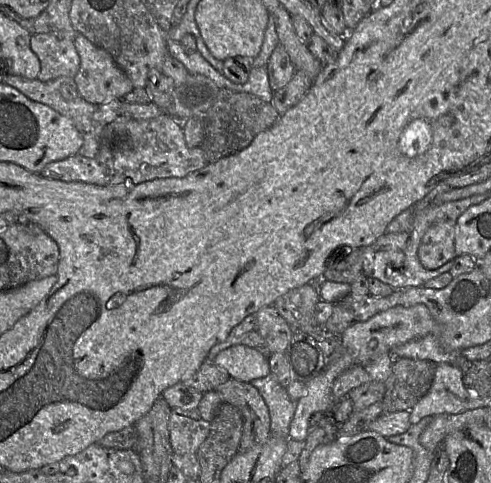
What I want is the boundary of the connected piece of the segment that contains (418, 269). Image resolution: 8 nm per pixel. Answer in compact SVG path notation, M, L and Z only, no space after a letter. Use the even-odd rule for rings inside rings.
M414 205L402 211L386 227L386 232L374 243L362 248L363 273L367 278L375 278L395 289L424 287L425 283L439 275L449 272L453 261L449 261L436 270L424 268L418 258L418 244L410 236L414 229Z

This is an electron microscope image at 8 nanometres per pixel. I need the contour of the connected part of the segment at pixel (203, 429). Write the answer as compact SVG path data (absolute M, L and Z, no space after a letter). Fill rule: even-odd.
M172 408L168 419L170 445L174 455L196 454L210 432L211 423L204 420L197 408Z

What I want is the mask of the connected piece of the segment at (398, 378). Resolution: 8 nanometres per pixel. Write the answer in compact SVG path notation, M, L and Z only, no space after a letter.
M394 358L392 373L385 381L383 413L411 411L431 388L437 363L411 358Z

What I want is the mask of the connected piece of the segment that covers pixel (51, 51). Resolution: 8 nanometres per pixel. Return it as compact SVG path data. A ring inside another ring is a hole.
M37 33L31 35L30 46L40 60L38 80L47 82L59 77L76 76L80 67L80 57L74 40Z

